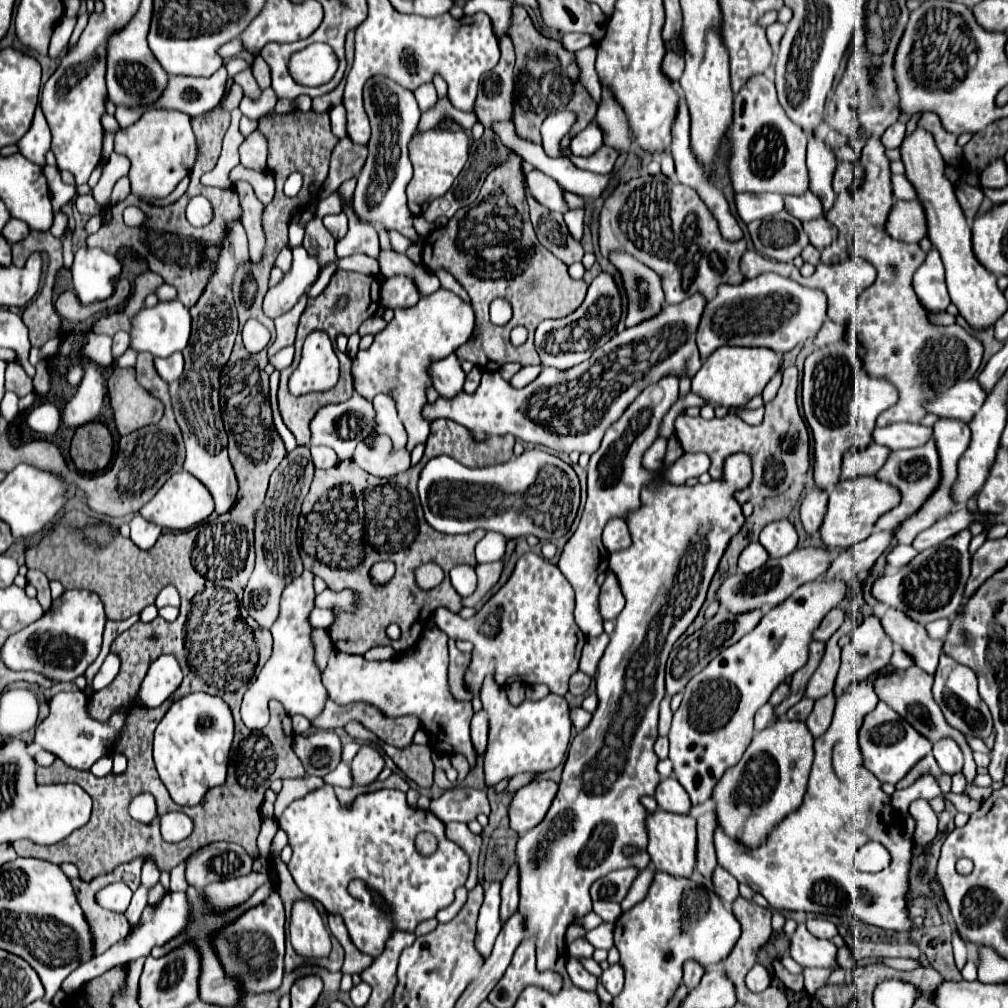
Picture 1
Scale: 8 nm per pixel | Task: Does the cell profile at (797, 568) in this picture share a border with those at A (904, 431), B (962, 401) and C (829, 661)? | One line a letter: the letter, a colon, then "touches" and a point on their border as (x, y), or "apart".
A: apart
B: apart
C: apart

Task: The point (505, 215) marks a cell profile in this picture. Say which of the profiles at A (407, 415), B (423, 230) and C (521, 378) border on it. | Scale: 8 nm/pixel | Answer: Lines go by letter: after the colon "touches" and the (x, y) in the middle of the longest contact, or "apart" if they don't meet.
A: touches (474, 317)
B: touches (430, 232)
C: touches (530, 365)

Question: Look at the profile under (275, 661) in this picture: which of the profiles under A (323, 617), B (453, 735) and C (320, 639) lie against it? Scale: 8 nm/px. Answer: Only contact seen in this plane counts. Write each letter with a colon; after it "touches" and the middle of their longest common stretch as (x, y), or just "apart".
A: touches (310, 618)
B: touches (323, 685)
C: touches (314, 651)

